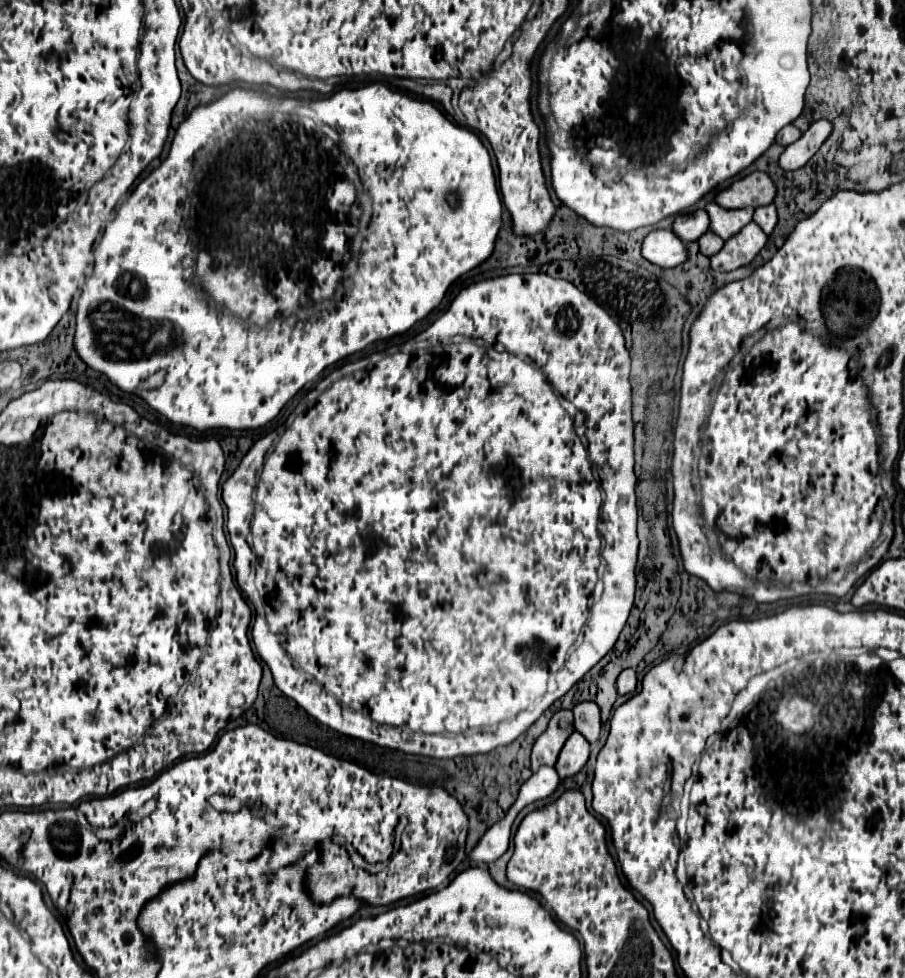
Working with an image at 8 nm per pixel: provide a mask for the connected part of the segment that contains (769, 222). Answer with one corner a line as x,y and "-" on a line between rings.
774,204
756,208
756,212
754,212
754,222
756,222
766,234
770,234
770,232
774,230
774,226
776,226
776,208
774,208

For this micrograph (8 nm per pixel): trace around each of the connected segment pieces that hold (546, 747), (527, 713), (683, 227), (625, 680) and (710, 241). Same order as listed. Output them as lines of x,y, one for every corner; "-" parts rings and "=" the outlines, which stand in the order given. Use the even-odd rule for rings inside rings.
558,710
546,732
534,742
532,754
530,754
530,766
532,772
536,772
540,766
554,766
566,738
574,732
572,728
572,712
570,710
=
508,274
466,286
454,298
450,308
428,330
424,330
418,340
430,342
430,348
410,354
375,352
344,364
343,367
350,367
350,373
326,388
316,402
308,402
308,406
294,420
284,423
277,436
270,434
258,440
246,452
240,466
224,482
222,500
228,508
226,528
236,556
236,584
256,610
252,640
258,656
272,670
274,684
280,692
302,706
312,718
340,734
408,754
454,759
456,756
486,754
516,740
544,714
544,710
562,698
608,654
630,616
634,606
639,548
630,354
624,346
620,326
602,306
590,300
572,282
556,280
548,274
-
456,334
474,340
484,338
488,342
502,342
504,352
476,346
474,342
454,344
450,340
-
554,390
586,414
590,458
574,432
572,418
560,406
-
592,464
598,468
598,476
606,492
603,506
600,484
592,474
-
602,539
604,546
601,555
606,561
602,572
604,592
594,604
594,614
591,616
=
696,210
694,214
680,214
672,222
672,232
684,242
698,240
708,230
708,214
706,210
=
624,670
624,672
618,676
618,680
616,680
618,694
620,694
620,696
624,696
624,694
634,692
634,690
636,690
636,682
638,682
636,672
634,672
634,670
=
710,230
698,240
700,252
702,252
704,256
712,256
712,254
716,254
716,252
722,248
722,244
724,244
724,240
722,240
720,236
716,236
714,232
710,232

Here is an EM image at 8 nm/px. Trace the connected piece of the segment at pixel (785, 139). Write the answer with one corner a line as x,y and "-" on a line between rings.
788,124
788,126
784,126
784,128
780,130
780,134
776,134
776,142
778,142
780,146
788,146
788,144
796,142
800,136
802,136
802,132
800,132
796,126

